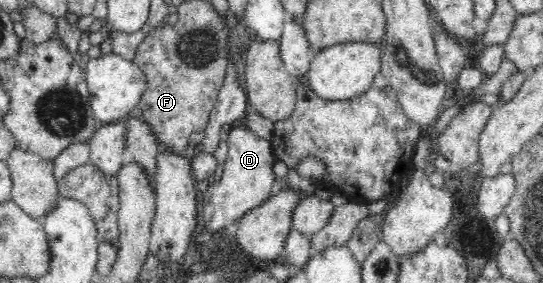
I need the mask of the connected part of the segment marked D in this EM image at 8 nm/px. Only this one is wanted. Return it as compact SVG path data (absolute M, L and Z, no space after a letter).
M233 128L227 142L227 159L218 170L215 186L200 195L200 247L209 244L210 235L214 231L225 228L226 225L241 219L247 211L265 203L267 198L271 197L272 187L275 185L273 165L276 159L267 139L258 137L250 130Z

